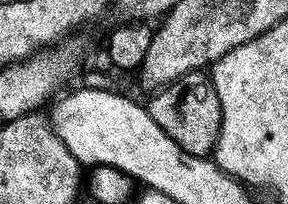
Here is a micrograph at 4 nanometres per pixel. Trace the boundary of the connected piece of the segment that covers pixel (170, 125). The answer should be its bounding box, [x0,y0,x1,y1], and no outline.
[146,71,222,157]

